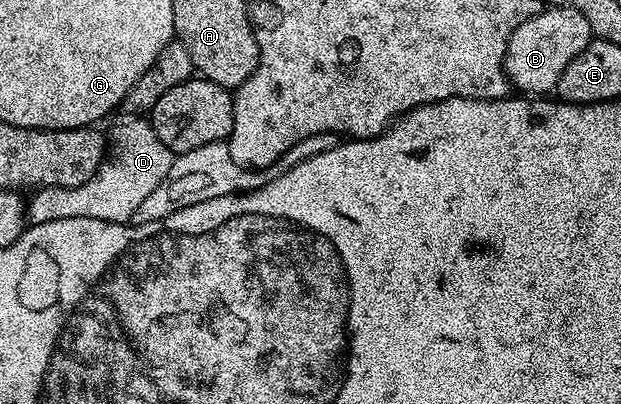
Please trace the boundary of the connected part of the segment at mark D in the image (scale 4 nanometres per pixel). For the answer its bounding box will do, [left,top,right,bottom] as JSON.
[26,117,175,225]

